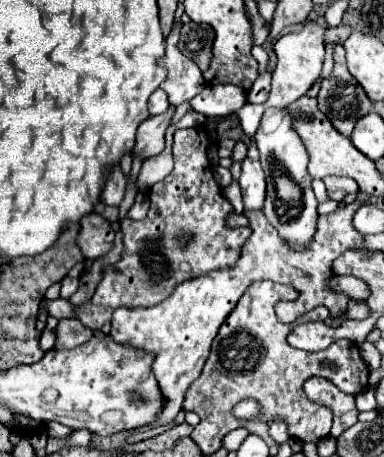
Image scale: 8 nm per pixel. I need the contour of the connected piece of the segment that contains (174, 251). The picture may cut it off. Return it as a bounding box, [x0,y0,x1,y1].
[43,127,249,329]

